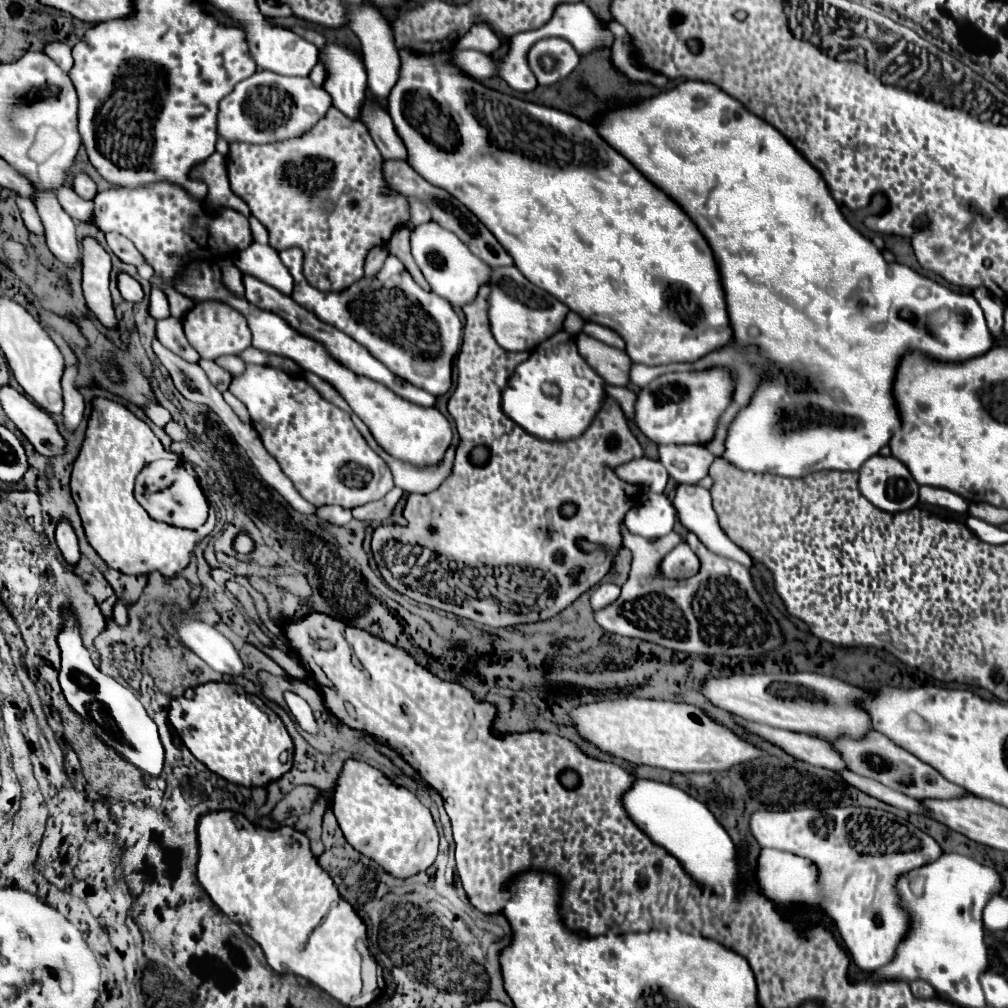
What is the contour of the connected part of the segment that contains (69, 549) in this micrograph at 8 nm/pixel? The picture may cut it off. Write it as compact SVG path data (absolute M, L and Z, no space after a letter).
M62 520L62 522L58 524L58 528L56 528L56 544L58 544L58 548L60 548L62 556L64 556L64 560L66 560L68 564L76 566L78 560L80 560L78 538L76 538L72 526L70 526L66 520Z

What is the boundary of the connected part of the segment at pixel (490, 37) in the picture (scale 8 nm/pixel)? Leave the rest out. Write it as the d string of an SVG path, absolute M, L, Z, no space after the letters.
M476 24L472 26L456 44L458 48L472 48L472 50L480 50L484 54L492 54L501 46L501 40L488 26L484 24Z

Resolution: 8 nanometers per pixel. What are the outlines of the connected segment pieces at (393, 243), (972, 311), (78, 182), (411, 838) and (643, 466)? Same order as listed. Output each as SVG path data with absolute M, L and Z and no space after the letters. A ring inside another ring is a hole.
M406 226L398 228L398 230L392 234L390 242L388 242L388 250L390 250L390 254L394 254L394 256L398 256L398 258L402 260L402 264L408 268L408 272L412 274L412 278L414 278L424 290L431 291L428 282L424 280L420 268L418 268L416 262L414 262L414 258L412 258L412 254L410 254L408 234L410 234L410 230L408 230Z
M684 80L676 88L662 92L650 100L644 100L632 108L606 114L598 124L598 130L612 144L612 148L620 150L650 182L654 182L668 196L672 196L700 228L700 232L704 234L704 238L708 240L716 256L716 262L722 274L722 284L726 292L726 304L728 304L728 314L730 314L730 324L734 330L736 344L740 348L754 344L758 346L760 356L764 358L762 362L764 378L754 390L750 402L736 414L736 418L728 426L728 436L724 440L722 458L734 464L736 468L762 472L762 474L776 474L786 478L802 478L818 470L852 470L854 472L864 464L864 460L878 454L878 450L886 446L892 434L900 428L900 414L896 408L896 400L892 396L892 388L894 388L896 368L900 366L902 356L906 356L908 352L922 352L930 360L964 362L986 354L994 346L994 338L990 336L990 330L986 330L984 312L972 294L952 292L950 288L934 282L932 278L918 274L916 270L904 264L898 264L898 262L888 264L882 258L880 250L846 222L846 218L842 216L838 204L830 196L826 182L820 178L816 168L812 168L808 160L804 160L804 156L800 156L800 152L796 152L796 148L792 148L788 140L780 136L780 132L776 132L776 128L772 128L770 124L762 124L762 120L758 116L752 116L746 108L742 112L742 104L732 96L728 96L724 90L720 90L718 86L710 82L700 82L700 80ZM902 310L910 310L914 318L912 320L900 318ZM936 312L942 312L944 318L934 318ZM834 390L842 392L842 398L844 398L842 402L836 402L832 398L830 392Z
M84 172L76 174L72 188L78 192L78 196L82 196L82 198L86 198L86 200L94 200L94 196L98 194L96 184L94 184L94 182L90 180L90 176L88 176L88 174L84 174Z
M348 760L344 764L334 790L332 810L352 848L376 860L396 878L410 878L426 870L438 854L438 830L430 810L410 790L394 784L364 762Z
M639 458L620 466L618 476L622 480L628 480L630 484L646 486L652 492L662 492L668 480L668 472L658 460L650 458Z

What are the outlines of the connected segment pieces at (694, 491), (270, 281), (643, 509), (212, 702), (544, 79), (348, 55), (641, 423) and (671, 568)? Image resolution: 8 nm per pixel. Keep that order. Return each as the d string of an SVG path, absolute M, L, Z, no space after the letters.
M678 484L676 512L680 522L690 532L694 532L706 548L710 548L712 552L718 552L720 556L740 558L744 566L752 564L750 556L740 546L736 546L720 528L709 490L693 487L692 484Z
M254 242L246 250L234 254L232 262L242 274L254 276L282 294L292 294L292 276L272 246Z
M648 494L628 510L624 524L632 534L642 538L662 538L674 528L674 506L664 494Z
M208 682L186 690L182 698L172 700L170 722L184 746L228 782L248 788L268 786L292 768L294 744L284 722L258 696L246 694L236 684Z
M562 38L538 40L528 52L528 66L542 86L566 78L578 66L578 60L578 52Z
M328 44L320 58L328 68L324 90L332 96L334 106L344 116L358 120L368 92L364 62L352 50L336 44Z
M724 368L662 374L640 390L634 408L634 422L654 444L706 444L714 434L716 418L730 404L732 388L732 374L724 372Z
M682 542L664 558L660 570L668 578L678 578L678 580L690 578L700 570L700 560L692 552L692 548L686 542Z

